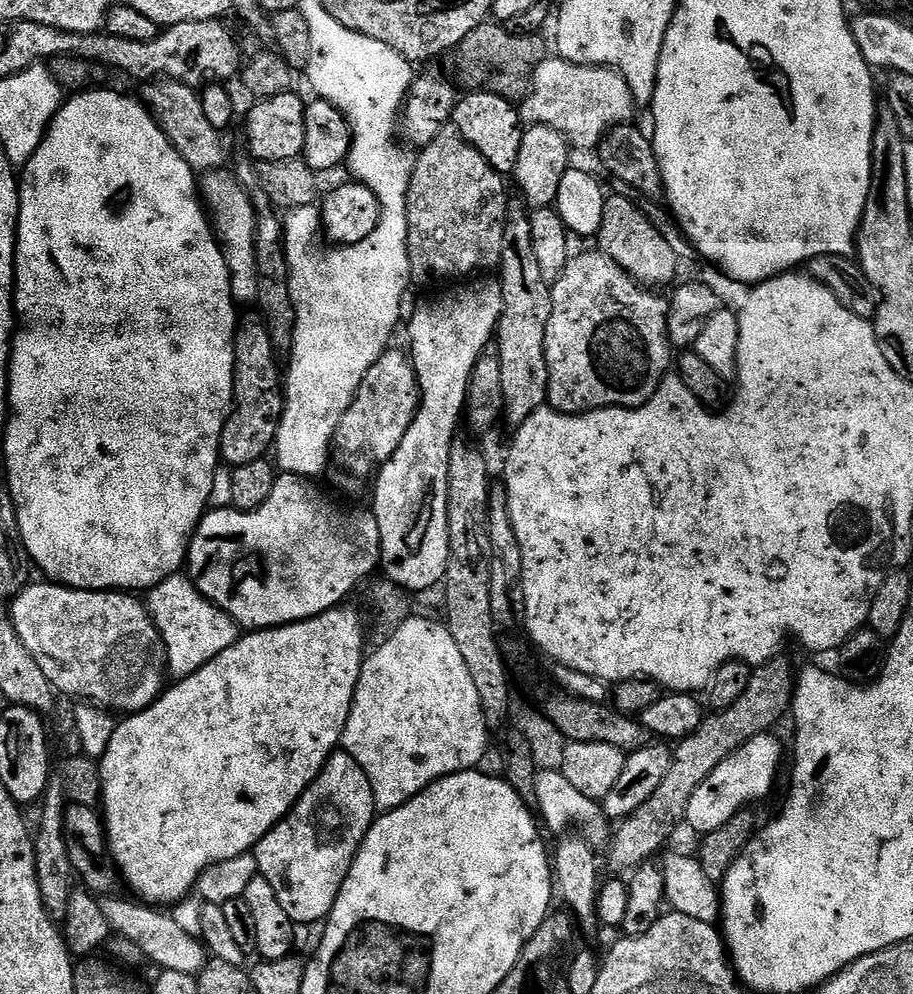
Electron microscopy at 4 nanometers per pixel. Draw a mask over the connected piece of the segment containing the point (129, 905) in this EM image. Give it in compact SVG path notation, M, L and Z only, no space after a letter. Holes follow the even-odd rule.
M104 898L100 900L102 914L116 936L126 938L142 950L145 961L157 964L157 969L165 972L177 972L187 976L196 976L206 963L206 949L199 939L191 936L178 926L172 915L156 906L143 902ZM165 912L165 913L164 913Z

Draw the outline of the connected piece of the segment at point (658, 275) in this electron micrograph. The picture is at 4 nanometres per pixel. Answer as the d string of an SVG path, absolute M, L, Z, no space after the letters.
M615 194L605 199L598 243L599 251L614 258L614 262L618 262L618 266L622 266L622 270L626 270L642 286L668 284L676 276L678 261L674 250L670 250L666 238L658 234L644 209L636 205L635 199Z

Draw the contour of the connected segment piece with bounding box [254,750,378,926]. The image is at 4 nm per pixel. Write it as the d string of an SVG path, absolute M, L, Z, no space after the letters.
M337 750L333 752L332 756L325 762L323 770L318 774L318 778L314 778L312 785L296 799L296 805L293 806L291 812L283 816L283 818L258 841L254 849L254 855L256 857L256 867L259 875L264 876L266 882L270 882L270 886L274 886L274 894L278 894L278 902L282 902L282 910L286 910L286 914L290 914L293 924L303 926L303 924L318 923L317 925L319 925L321 922L327 921L328 916L332 912L334 902L342 890L342 882L346 882L350 866L354 862L354 858L358 854L358 850L362 846L366 834L372 829L372 822L376 819L377 815L378 809L374 802L374 794L370 790L370 778L366 778L366 770L362 770L362 766L358 766L358 762L354 762L354 758L350 758L348 752Z

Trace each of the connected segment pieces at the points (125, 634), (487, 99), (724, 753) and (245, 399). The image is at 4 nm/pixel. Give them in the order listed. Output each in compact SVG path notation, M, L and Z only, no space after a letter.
M29 583L12 599L10 611L14 630L30 650L34 662L42 666L42 674L50 678L57 693L68 696L85 696L85 701L113 713L131 714L149 708L160 693L165 691L164 676L168 655L164 652L164 643L160 631L156 628L145 601L139 595L128 590L111 592L91 592L81 588L66 588L63 584Z
M472 90L461 95L452 112L451 123L498 170L501 174L512 174L518 161L518 152L521 149L525 125L520 118L519 107L504 96L483 90Z
M777 654L753 671L750 686L746 686L742 698L738 698L734 706L705 715L698 730L694 730L694 734L675 745L670 770L666 770L662 786L658 786L658 790L654 790L654 794L650 794L650 798L646 798L646 802L642 802L642 806L634 810L634 814L625 816L615 825L616 833L613 834L612 845L608 848L608 864L616 871L613 873L631 873L653 859L652 855L675 834L676 827L685 823L688 803L694 790L698 790L698 786L702 786L702 782L710 778L714 766L718 766L727 756L750 742L750 738L775 729L775 724L792 707L793 691L792 664L784 654Z
M241 315L232 344L236 348L236 373L232 383L232 405L220 435L220 458L225 465L237 468L246 462L263 460L273 451L280 414L284 411L284 398L282 368L276 365L278 352L272 347L264 317Z

